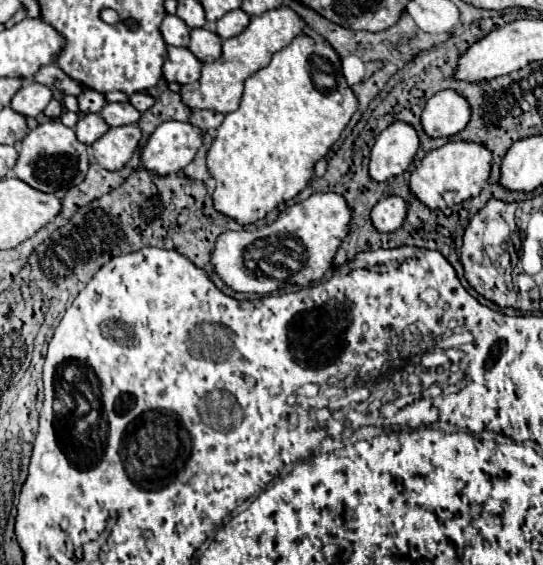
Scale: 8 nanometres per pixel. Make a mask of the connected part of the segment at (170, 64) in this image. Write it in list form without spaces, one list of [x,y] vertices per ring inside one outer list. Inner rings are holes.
[[[167,47],[163,77],[175,83],[195,83],[199,79],[201,61],[187,47]]]

